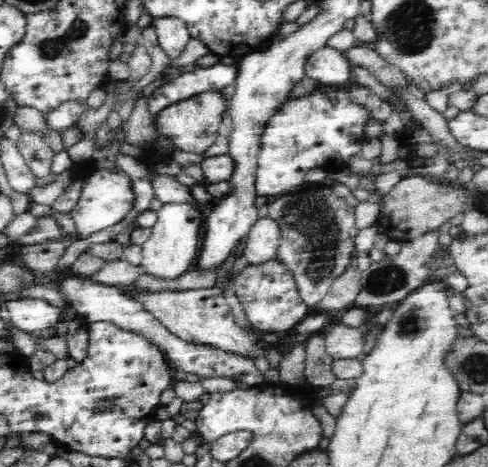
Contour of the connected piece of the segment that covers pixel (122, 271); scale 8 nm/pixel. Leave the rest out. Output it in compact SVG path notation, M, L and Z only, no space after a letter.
M119 259L119 261L103 263L103 267L87 279L108 286L128 286L129 283L134 283L137 277L145 274L147 274L147 270L142 265L134 266L124 259Z

